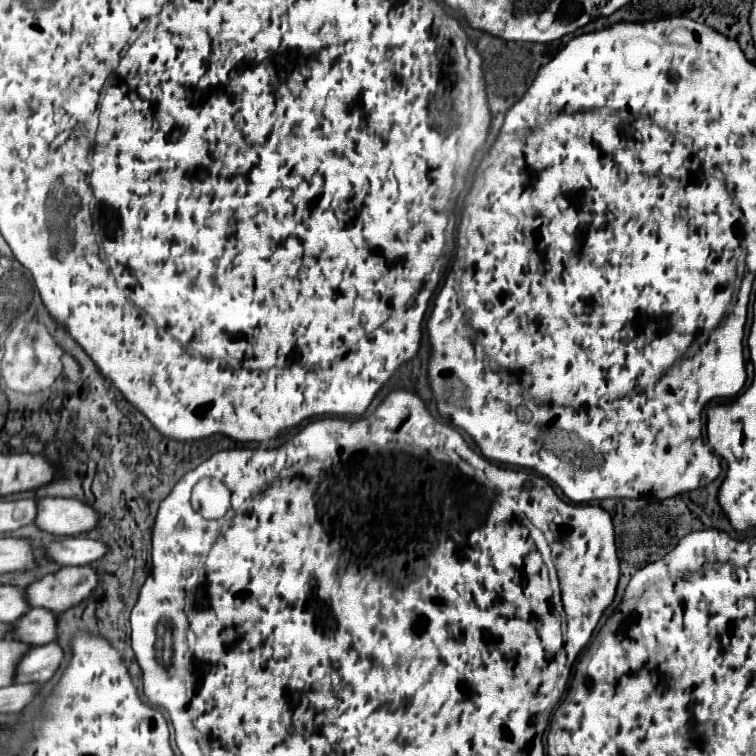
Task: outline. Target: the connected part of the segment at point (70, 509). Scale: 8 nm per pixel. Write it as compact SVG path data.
M39 498L37 516L33 520L33 524L39 530L55 534L55 536L75 536L75 534L95 528L97 522L99 522L99 516L95 516L95 510L87 504L79 504L79 500L75 498Z

